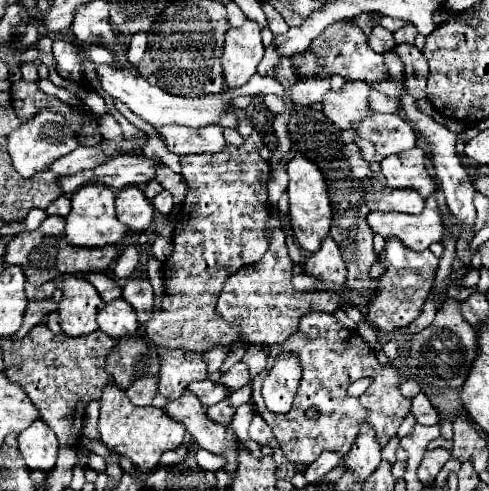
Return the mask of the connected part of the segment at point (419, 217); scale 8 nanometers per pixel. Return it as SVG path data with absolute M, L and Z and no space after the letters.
M437 190L425 200L421 214L393 214L371 212L369 226L383 238L399 238L407 248L415 252L427 250L433 242L441 242L445 236L443 212L437 206Z

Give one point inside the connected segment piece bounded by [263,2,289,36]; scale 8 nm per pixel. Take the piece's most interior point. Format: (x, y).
(276, 23)

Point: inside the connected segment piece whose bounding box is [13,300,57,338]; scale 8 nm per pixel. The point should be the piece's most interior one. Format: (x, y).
(35, 310)

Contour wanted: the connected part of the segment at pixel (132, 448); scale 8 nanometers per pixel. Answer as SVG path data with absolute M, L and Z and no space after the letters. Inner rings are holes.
M109 384L103 390L101 396L101 416L99 416L99 432L101 432L101 442L115 450L117 454L123 454L131 458L131 462L141 468L143 472L151 472L159 466L161 454L167 450L173 450L181 446L185 440L185 424L179 420L173 420L167 416L161 408L155 406L145 406L137 408L129 404L129 398L117 384Z

